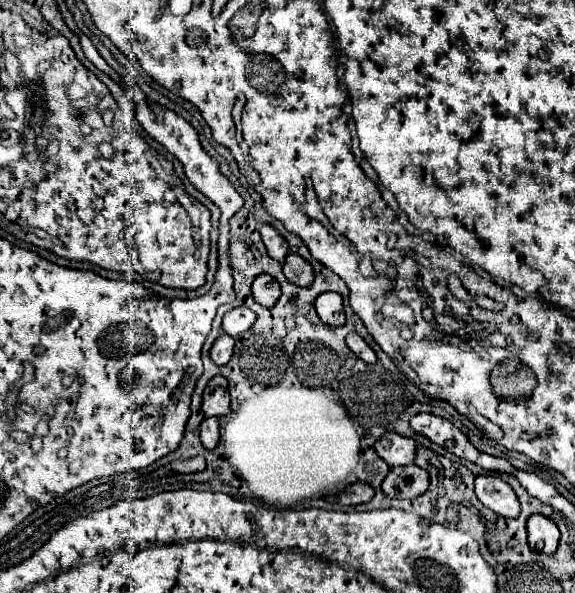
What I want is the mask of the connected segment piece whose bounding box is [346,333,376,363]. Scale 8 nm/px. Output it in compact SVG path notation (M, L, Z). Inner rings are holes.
M348 333L346 335L346 345L366 363L376 363L376 353L370 349L370 345L358 335L358 333Z

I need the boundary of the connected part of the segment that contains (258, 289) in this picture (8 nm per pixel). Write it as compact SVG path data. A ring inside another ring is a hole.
M262 273L252 283L252 295L254 295L256 303L260 303L262 307L270 309L280 297L280 285L272 275Z

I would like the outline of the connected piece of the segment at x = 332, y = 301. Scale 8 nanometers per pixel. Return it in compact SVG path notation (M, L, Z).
M334 291L320 293L320 295L316 297L314 307L316 307L316 311L318 311L318 317L320 317L326 325L332 325L332 327L344 325L346 317L344 317L344 307L342 307L342 297L340 297L340 293L334 293Z

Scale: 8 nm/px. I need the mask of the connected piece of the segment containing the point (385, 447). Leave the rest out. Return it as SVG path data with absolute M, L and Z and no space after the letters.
M386 433L376 441L376 453L390 465L410 465L416 457L416 443L412 437L398 433Z

